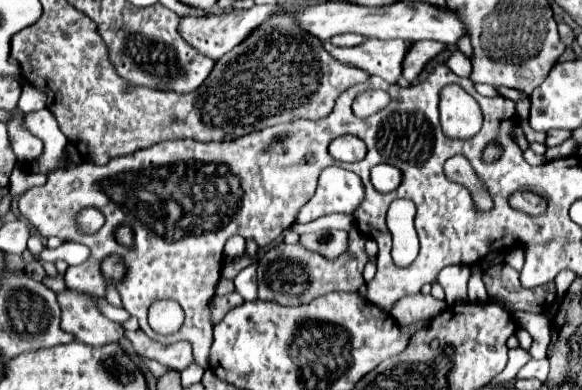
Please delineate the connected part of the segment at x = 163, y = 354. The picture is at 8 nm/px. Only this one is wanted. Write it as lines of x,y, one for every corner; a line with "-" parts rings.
126,331
126,337
132,341
134,349
142,357
154,359
170,371
184,371
192,363
192,347
186,341
160,345
160,343
154,343
150,337
146,337
142,331

